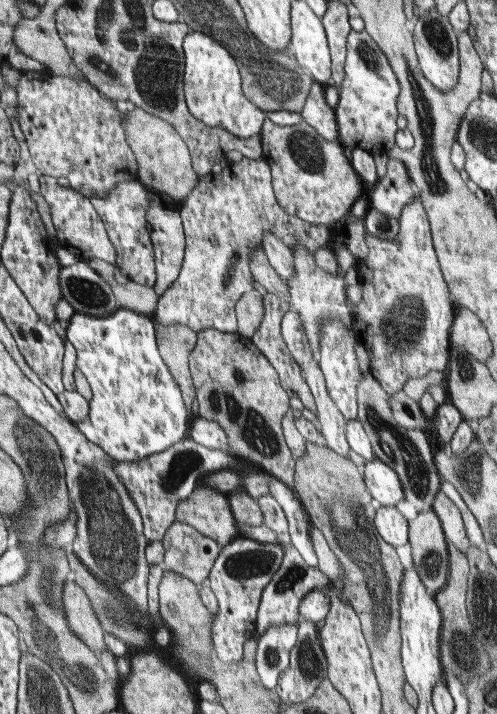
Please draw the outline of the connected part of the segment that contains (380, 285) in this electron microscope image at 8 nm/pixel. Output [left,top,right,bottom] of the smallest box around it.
[351,198,454,396]

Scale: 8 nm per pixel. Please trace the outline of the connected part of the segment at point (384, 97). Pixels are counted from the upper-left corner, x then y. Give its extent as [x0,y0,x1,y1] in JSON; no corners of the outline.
[335,29,400,157]

